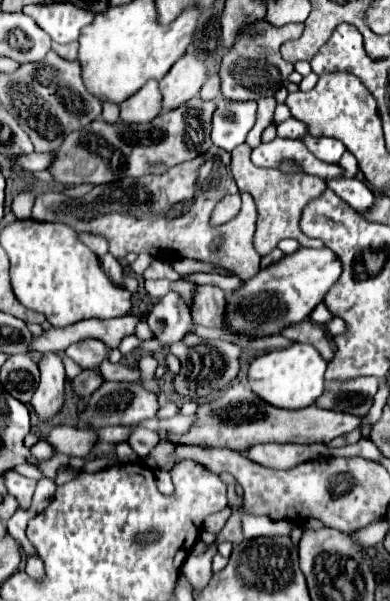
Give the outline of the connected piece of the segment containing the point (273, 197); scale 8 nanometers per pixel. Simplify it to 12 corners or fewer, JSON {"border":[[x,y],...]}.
{"border":[[246,142],[230,168],[258,208],[260,256],[282,238],[324,248],[300,234],[298,220],[326,182],[306,174],[260,170]]}

